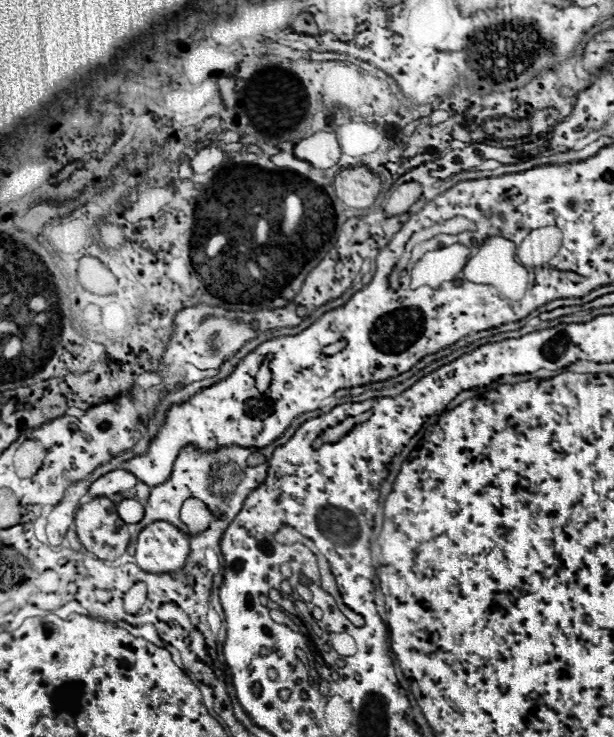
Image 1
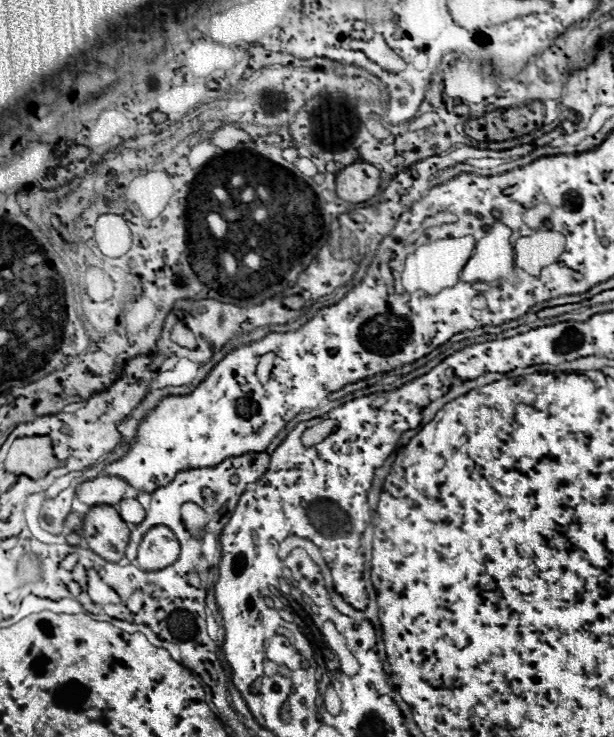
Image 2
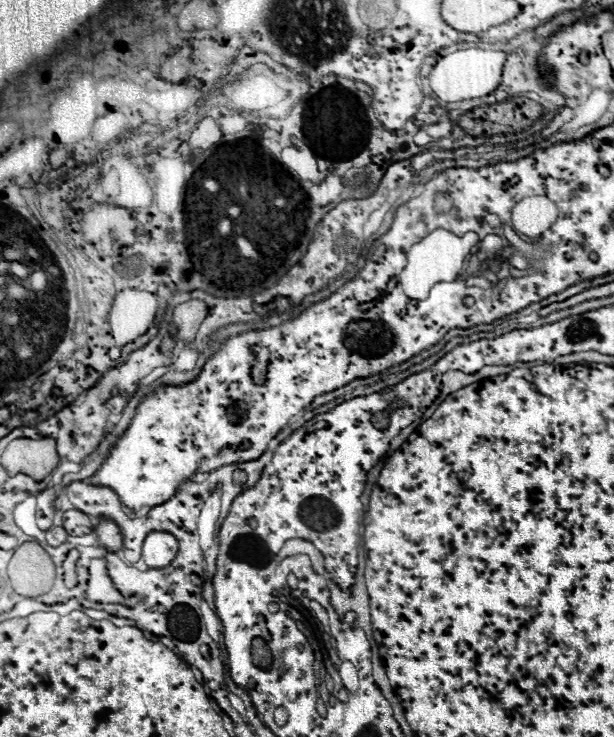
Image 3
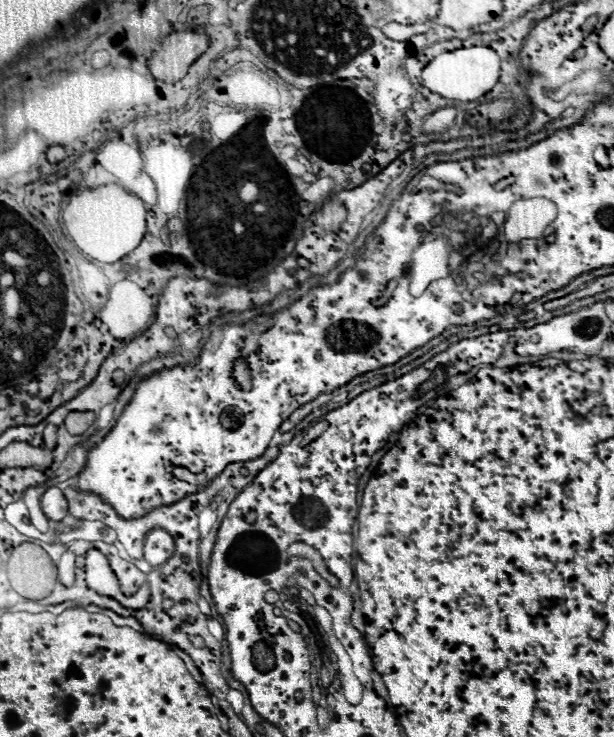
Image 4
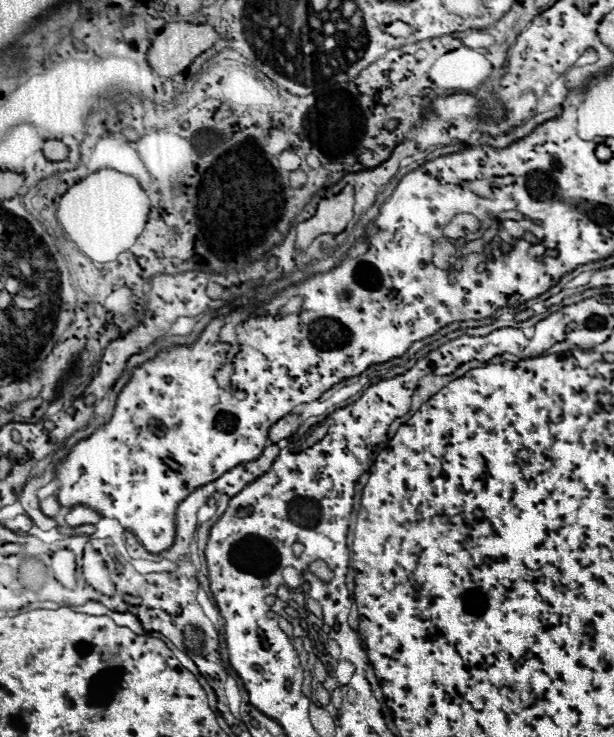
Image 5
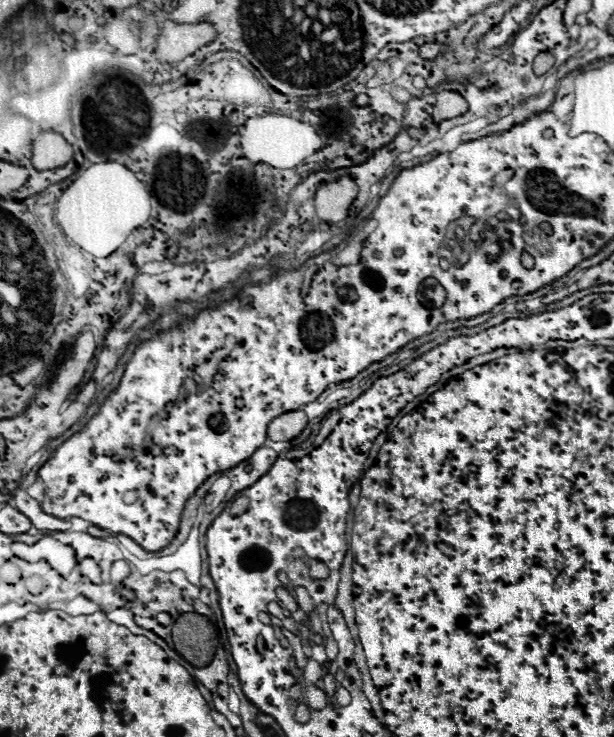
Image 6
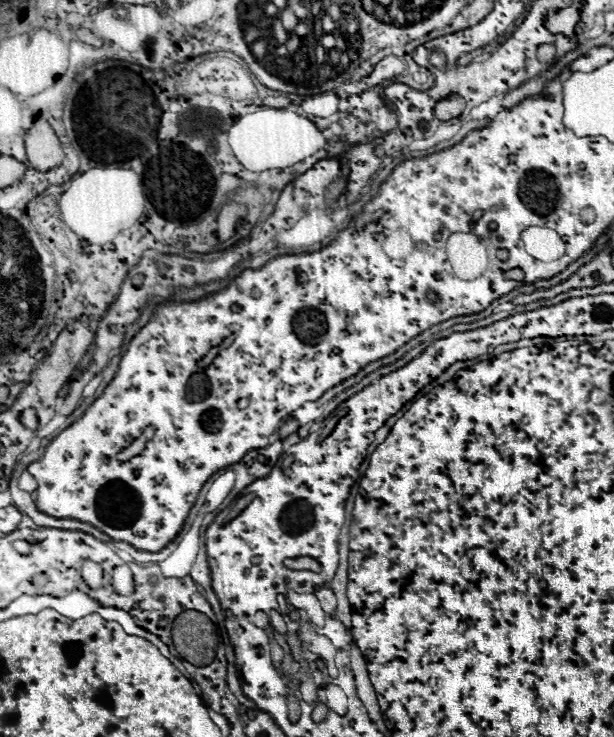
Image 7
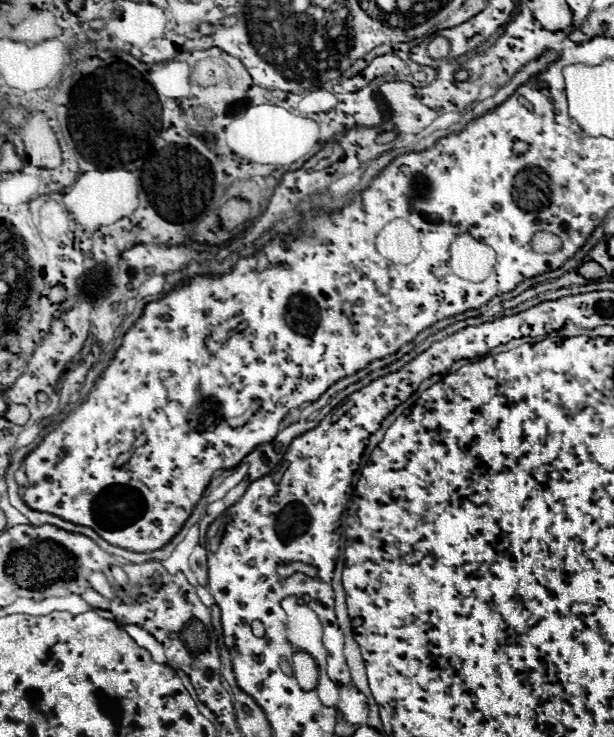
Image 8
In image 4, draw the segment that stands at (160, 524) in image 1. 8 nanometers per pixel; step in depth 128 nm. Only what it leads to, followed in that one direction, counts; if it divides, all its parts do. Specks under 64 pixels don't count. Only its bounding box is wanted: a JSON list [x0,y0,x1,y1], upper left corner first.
[144,528,174,564]

